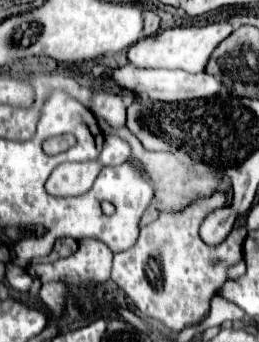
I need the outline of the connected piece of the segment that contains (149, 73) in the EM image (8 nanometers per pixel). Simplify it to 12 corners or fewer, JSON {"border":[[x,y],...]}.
{"border":[[114,71],[114,81],[154,101],[226,95],[210,73]]}

